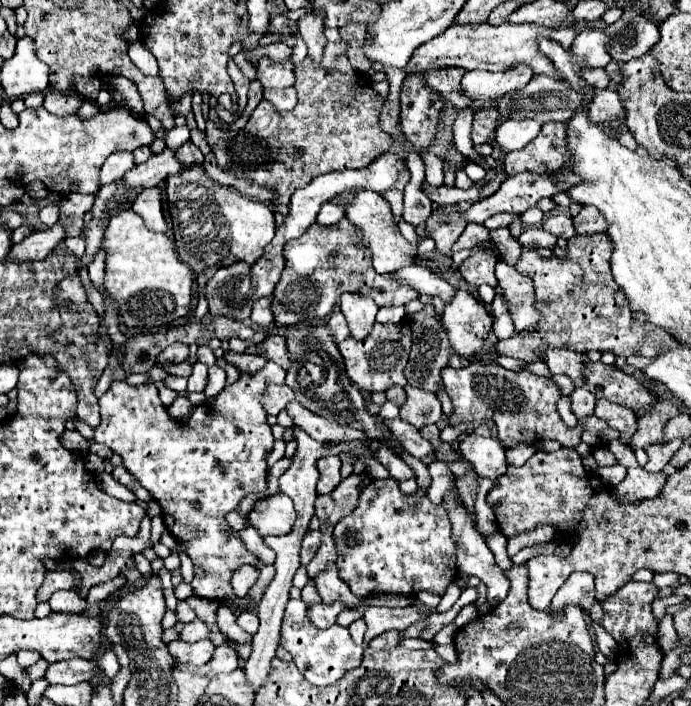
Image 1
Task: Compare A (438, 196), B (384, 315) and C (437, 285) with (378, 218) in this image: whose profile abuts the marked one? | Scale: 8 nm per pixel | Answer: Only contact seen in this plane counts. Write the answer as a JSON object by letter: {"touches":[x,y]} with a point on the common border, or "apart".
{"A":"apart","B":"apart","C":{"touches":[404,267]}}

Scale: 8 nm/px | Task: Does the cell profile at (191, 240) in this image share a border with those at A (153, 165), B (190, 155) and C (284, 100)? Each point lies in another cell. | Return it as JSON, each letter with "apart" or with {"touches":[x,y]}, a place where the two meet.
{"A":{"touches":[174,174]},"B":{"touches":[193,165]},"C":"apart"}

